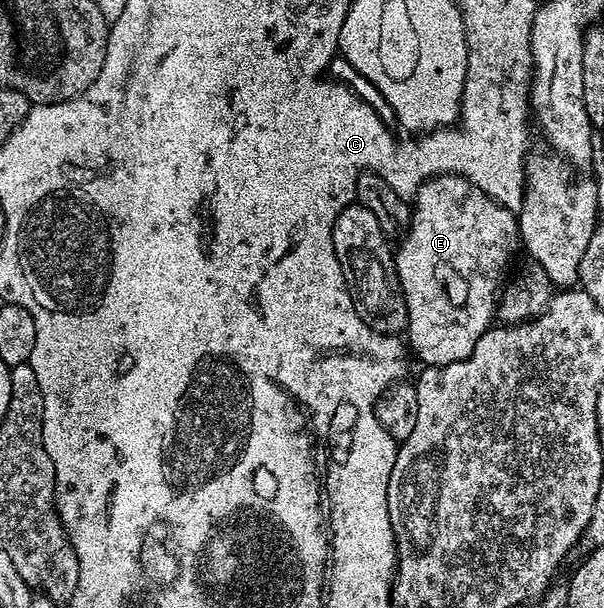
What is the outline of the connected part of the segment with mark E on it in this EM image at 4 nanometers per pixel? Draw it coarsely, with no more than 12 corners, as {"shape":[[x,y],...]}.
{"shape":[[455,173],[394,250],[405,341],[465,359],[496,320],[518,216]]}

